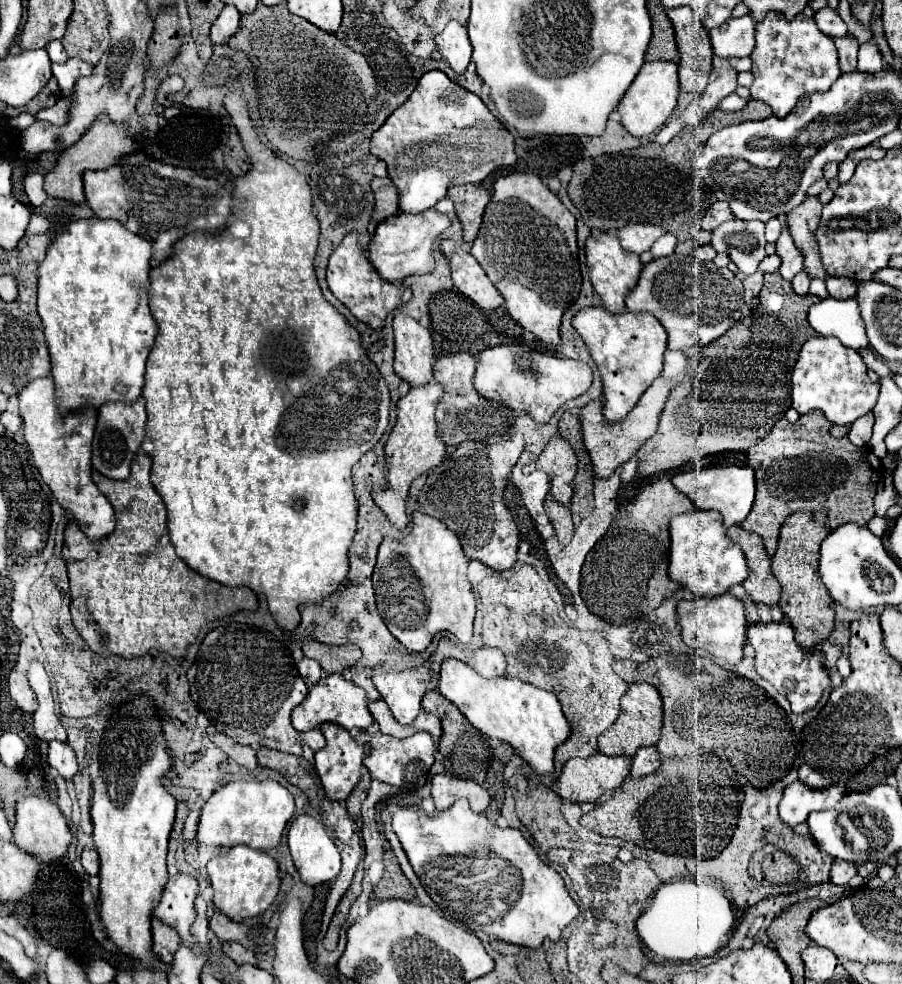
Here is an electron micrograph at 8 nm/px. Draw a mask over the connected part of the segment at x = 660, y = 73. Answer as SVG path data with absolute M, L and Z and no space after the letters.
M646 62L618 104L622 126L636 138L652 136L672 116L678 98L678 66L674 62Z

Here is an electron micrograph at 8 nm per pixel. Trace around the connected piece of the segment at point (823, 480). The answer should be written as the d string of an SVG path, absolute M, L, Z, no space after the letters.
M812 410L810 414L804 414L798 418L798 422L790 424L786 418L778 420L772 432L756 446L752 446L748 456L748 466L756 472L756 500L750 516L740 524L748 532L756 532L764 538L764 546L770 556L774 556L778 546L780 528L786 522L786 518L800 510L810 510L810 506L824 506L828 510L828 518L832 524L832 530L844 522L854 522L860 526L866 526L870 518L874 518L874 496L878 482L882 478L882 462L874 456L870 446L854 446L848 438L834 438L830 434L832 424L824 416L822 410Z

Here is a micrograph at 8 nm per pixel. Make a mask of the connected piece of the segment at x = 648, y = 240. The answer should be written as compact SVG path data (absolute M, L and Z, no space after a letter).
M628 224L626 228L618 230L618 238L622 242L622 248L642 254L652 248L652 244L666 234L666 228L660 228L658 224Z

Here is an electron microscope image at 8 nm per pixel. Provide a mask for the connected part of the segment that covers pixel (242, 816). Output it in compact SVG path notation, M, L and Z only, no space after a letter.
M276 780L230 782L210 796L204 804L198 824L198 842L204 846L246 844L256 850L268 850L280 844L286 824L294 816L294 796Z

